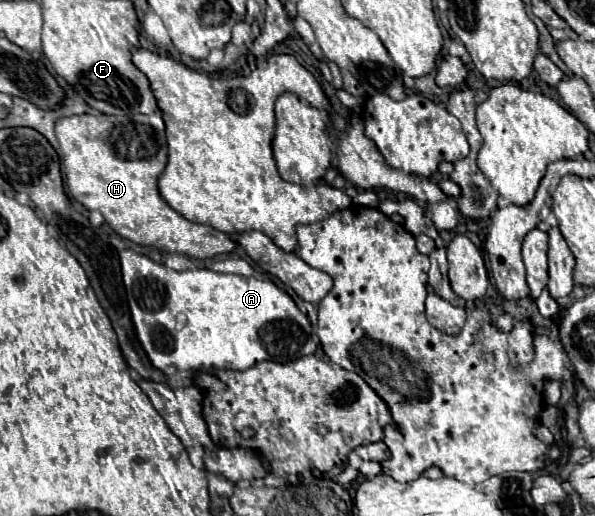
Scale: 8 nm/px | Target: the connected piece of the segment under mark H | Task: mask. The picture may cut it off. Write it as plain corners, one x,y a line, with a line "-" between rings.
160,112
154,114
124,114
124,116
64,116
56,120
56,138
60,144
60,160
66,172
66,184
70,196
82,204
86,210
98,210
106,224
122,238
132,240
140,246
154,246
158,250
184,254
188,258
214,258
216,254
226,254
236,248
236,242
226,234
214,230
212,226
188,222
184,216
174,212
156,190
156,180
166,164
166,136
164,120

